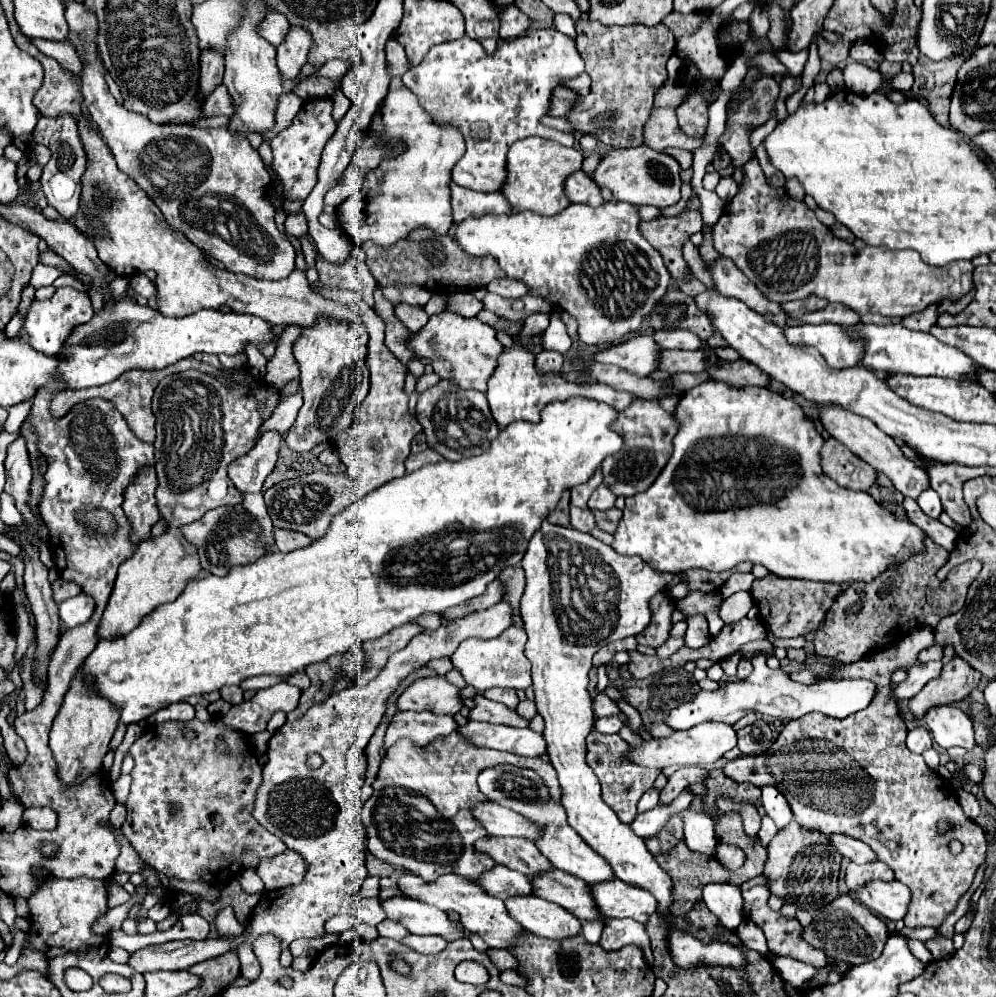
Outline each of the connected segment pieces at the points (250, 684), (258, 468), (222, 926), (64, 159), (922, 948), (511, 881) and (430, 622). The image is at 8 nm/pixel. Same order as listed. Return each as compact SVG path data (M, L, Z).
M262 675L262 677L254 677L254 679L246 679L246 681L242 681L242 683L240 683L240 689L242 689L242 691L248 691L248 689L258 691L258 689L270 687L270 685L278 683L278 681L282 681L282 679L276 677L276 675Z
M266 431L262 439L254 445L254 449L246 453L246 457L238 457L238 461L230 465L228 473L238 491L260 493L264 479L272 473L276 465L280 443L282 435L278 431Z
M224 907L222 911L218 911L218 915L214 919L214 927L216 927L220 937L224 937L224 935L226 937L238 937L244 931L242 925L236 921L232 907Z
M38 113L38 125L34 127L34 139L36 139L36 143L44 143L44 145L52 151L52 157L50 157L50 161L46 163L44 173L42 173L42 177L40 177L40 185L42 185L42 191L44 191L44 195L46 195L46 201L48 201L48 205L52 205L52 207L60 213L60 217L62 217L64 221L70 221L70 219L74 219L74 215L78 213L80 177L82 177L82 173L86 171L86 153L84 153L80 135L78 135L76 119L72 119L72 117L44 117L42 113Z
M908 939L910 941L910 951L914 953L914 957L918 957L922 963L930 963L932 961L932 953L926 949L926 945L918 939Z
M496 865L492 871L486 871L478 881L492 897L498 897L502 901L518 895L532 895L532 877L510 871L504 865Z
M424 613L422 617L416 619L416 623L418 623L424 631L434 631L434 629L438 629L438 627L442 625L442 617L440 617L440 613Z

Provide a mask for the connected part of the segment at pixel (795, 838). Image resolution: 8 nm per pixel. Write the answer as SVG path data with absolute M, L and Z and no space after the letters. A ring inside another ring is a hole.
M790 821L780 829L768 845L768 861L764 875L768 875L770 891L794 903L798 909L822 909L838 897L838 871L842 855L830 845L828 835L818 829L808 829Z

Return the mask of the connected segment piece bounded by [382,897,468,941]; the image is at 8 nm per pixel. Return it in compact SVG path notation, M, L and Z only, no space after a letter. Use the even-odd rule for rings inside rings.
M392 897L382 901L382 907L386 909L388 919L400 921L410 933L416 935L438 935L446 941L456 941L468 935L466 929L462 929L462 923L450 921L444 911L434 909L422 901Z

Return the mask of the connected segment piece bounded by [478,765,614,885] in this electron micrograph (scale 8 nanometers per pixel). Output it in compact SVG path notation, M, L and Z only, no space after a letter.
M514 765L490 767L480 773L478 785L480 785L480 791L490 801L496 801L504 807L510 807L510 809L522 813L524 817L528 817L530 821L542 825L542 839L536 841L536 847L540 849L540 853L544 857L548 857L552 861L552 865L556 869L570 873L570 875L586 881L588 885L598 885L602 881L614 879L614 873L612 873L612 867L608 865L608 861L604 857L600 857L594 849L590 849L586 845L586 841L568 825L564 807L548 795L544 781L532 769L518 769Z

